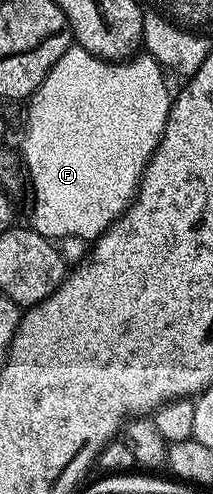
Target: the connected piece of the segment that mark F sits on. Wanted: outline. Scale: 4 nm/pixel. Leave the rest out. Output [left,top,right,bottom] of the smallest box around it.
[20,43,172,243]

